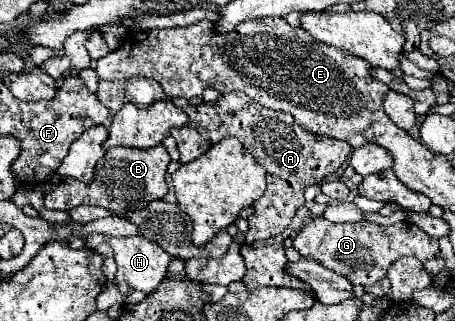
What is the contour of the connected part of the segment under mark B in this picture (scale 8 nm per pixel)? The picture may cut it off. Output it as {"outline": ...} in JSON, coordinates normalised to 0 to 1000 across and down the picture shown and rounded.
{"outline":[[[343,452],[330,464],[281,464],[281,458],[237,464],[233,483],[211,514],[202,570],[136,558],[136,570],[97,614],[97,645],[154,657],[198,632],[198,639],[233,645],[255,670],[281,670],[299,651],[316,651],[325,632],[356,620],[369,601],[369,570],[365,570],[369,508],[374,508],[374,483],[360,452]]]}

